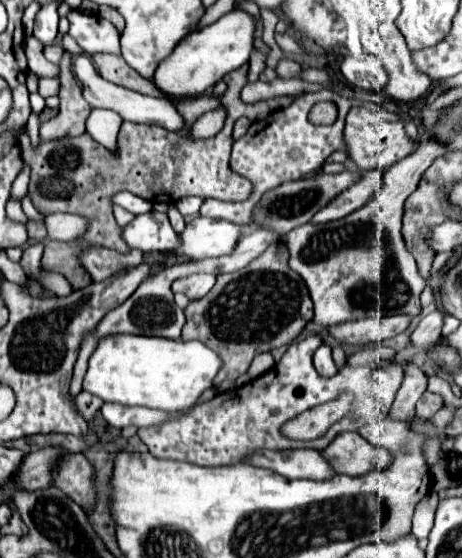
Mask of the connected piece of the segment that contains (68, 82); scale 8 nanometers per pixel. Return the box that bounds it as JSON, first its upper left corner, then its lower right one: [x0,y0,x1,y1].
[41,71,91,141]

